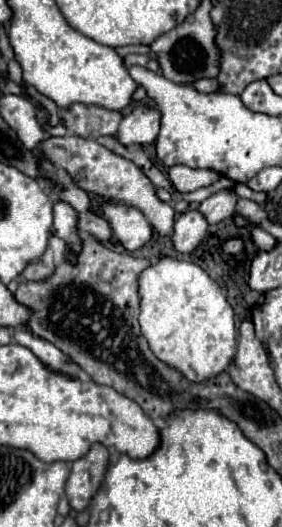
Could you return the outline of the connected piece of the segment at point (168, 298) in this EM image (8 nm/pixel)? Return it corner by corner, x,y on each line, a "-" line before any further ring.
163,257
139,275
141,333
153,355
181,371
193,383
221,375
233,365
237,351
237,329
231,305
223,289
199,265

